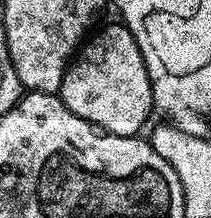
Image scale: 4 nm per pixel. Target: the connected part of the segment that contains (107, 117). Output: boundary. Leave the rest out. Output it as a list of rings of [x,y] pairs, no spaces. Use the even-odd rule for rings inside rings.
[[[122,22],[103,28],[76,51],[57,93],[73,114],[115,136],[142,133],[147,115],[152,115],[151,83],[141,50]],[[92,39],[92,40],[91,40]],[[91,40],[91,41],[90,41]]]

